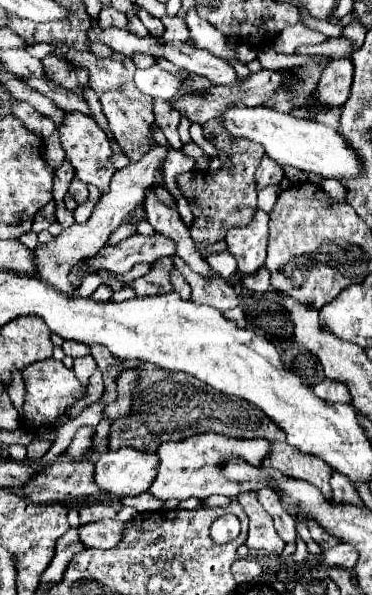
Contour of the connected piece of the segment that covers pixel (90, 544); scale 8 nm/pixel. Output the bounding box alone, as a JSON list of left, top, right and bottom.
[78,508,136,550]

